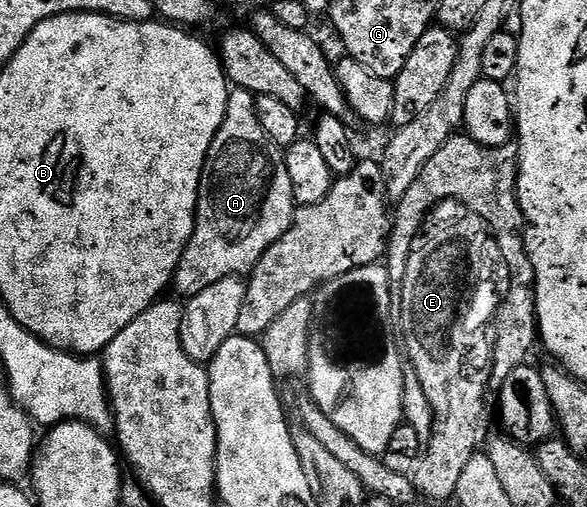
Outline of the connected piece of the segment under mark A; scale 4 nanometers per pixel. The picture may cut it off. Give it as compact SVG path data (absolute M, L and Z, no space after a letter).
M231 89L224 124L220 132L216 132L210 157L206 159L204 185L198 199L198 219L178 270L174 273L173 289L178 289L185 296L193 296L204 292L204 288L212 288L212 284L220 284L220 280L225 278L249 275L260 256L264 256L264 252L268 252L268 248L272 248L272 244L288 232L295 209L292 176L288 176L283 147L277 146L268 132L264 132L258 119L255 95L247 90Z

